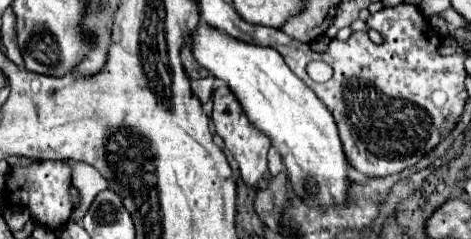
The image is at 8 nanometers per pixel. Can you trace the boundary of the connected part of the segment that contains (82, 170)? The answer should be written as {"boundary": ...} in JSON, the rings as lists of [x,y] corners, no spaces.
{"boundary":[[[64,161],[64,163],[70,165],[70,169],[72,169],[72,185],[76,189],[80,189],[80,207],[74,213],[74,221],[80,223],[82,215],[90,207],[92,199],[100,191],[104,191],[108,187],[108,183],[106,183],[106,179],[96,169],[92,169],[86,163],[78,163],[78,161]]]}

